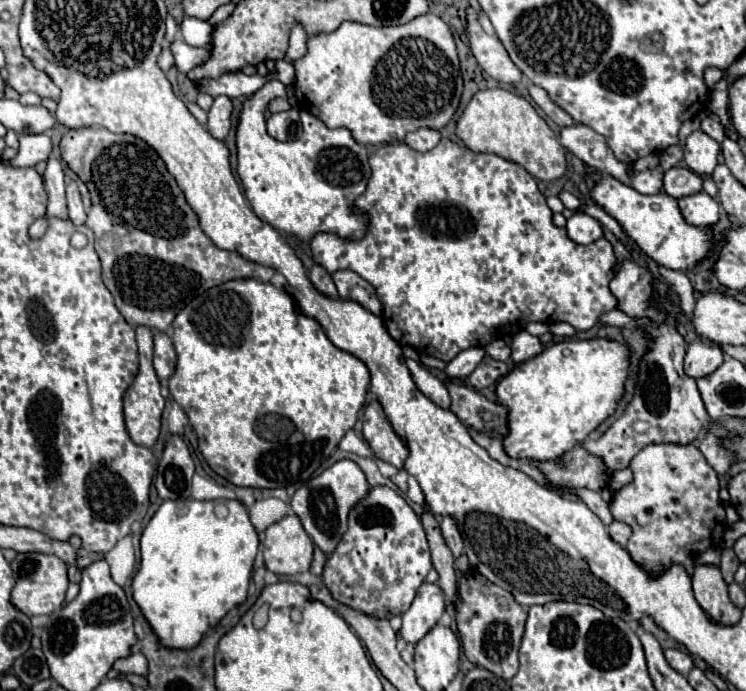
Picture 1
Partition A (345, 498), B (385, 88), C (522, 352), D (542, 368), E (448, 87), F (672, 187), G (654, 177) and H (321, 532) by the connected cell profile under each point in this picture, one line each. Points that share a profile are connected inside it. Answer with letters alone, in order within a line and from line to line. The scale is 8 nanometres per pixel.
A H
B E
C
D
F
G

